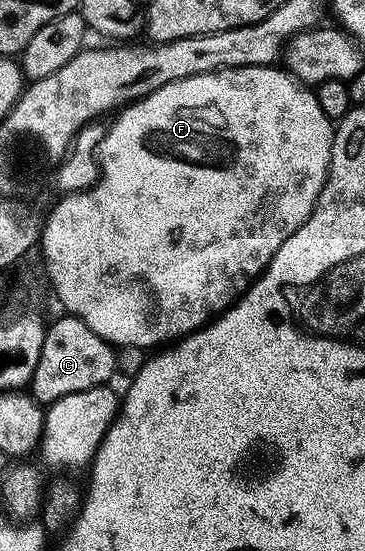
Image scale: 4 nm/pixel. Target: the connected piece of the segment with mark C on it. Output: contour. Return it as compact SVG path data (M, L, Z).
M62 314L59 320L49 323L46 329L34 377L28 385L29 391L39 404L49 406L73 392L110 382L114 376L114 367L118 364L114 352L115 345L100 338L100 334L92 331L79 316Z

